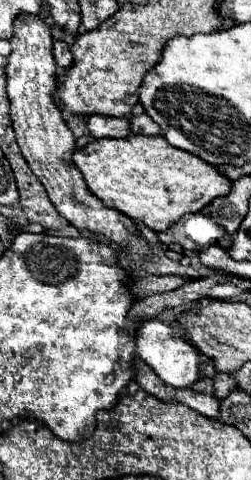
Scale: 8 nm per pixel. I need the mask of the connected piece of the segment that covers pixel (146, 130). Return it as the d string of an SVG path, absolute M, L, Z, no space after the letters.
M146 113L136 115L130 119L132 125L132 133L142 133L142 135L160 135L160 127L150 121L150 117L146 117Z

